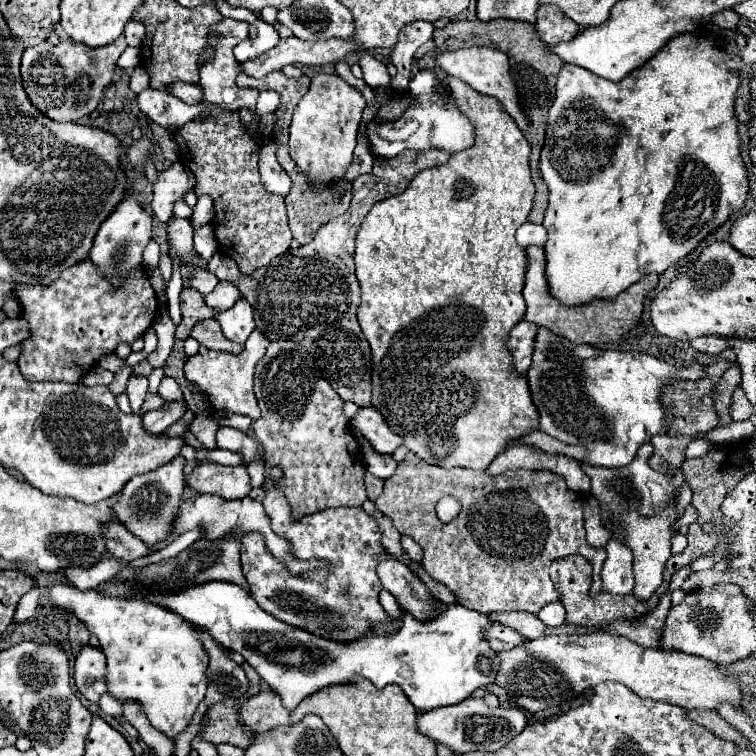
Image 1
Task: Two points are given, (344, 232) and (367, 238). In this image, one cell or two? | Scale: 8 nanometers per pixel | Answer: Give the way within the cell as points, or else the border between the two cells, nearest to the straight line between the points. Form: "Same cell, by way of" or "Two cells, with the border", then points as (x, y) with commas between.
Two cells, with the border (358, 317), (358, 310), (361, 304), (361, 288), (355, 273), (354, 260), (358, 232), (374, 204), (386, 198), (402, 194), (416, 175)

